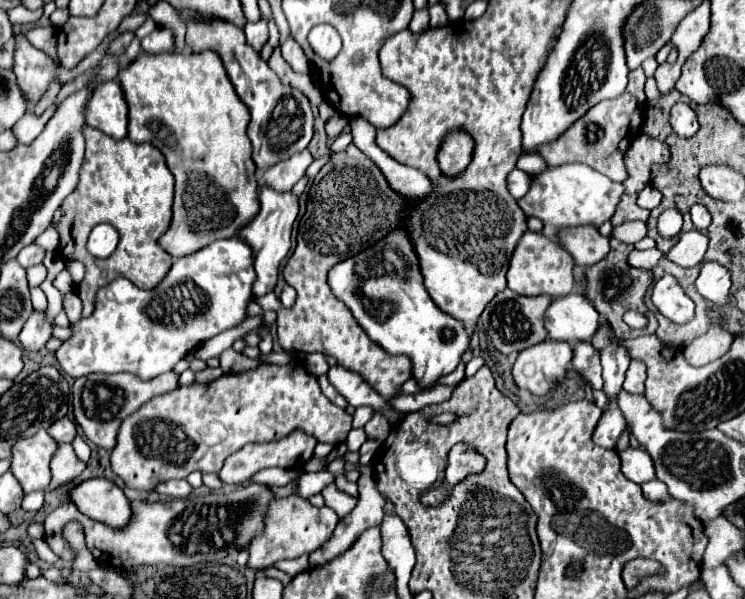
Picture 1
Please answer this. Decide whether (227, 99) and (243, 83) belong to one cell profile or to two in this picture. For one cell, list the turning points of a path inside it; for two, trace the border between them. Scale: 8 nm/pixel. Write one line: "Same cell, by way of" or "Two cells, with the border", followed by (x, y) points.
Two cells, with the border (197, 53), (213, 51), (220, 56), (235, 92), (249, 109), (251, 121), (248, 125), (247, 134), (253, 148)

